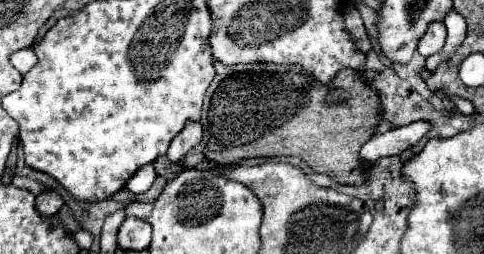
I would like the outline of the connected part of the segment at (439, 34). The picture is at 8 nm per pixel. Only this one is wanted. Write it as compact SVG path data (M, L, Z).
M432 22L432 26L428 26L424 38L420 38L418 42L418 52L428 58L436 52L440 52L444 48L446 42L446 26L442 22Z

